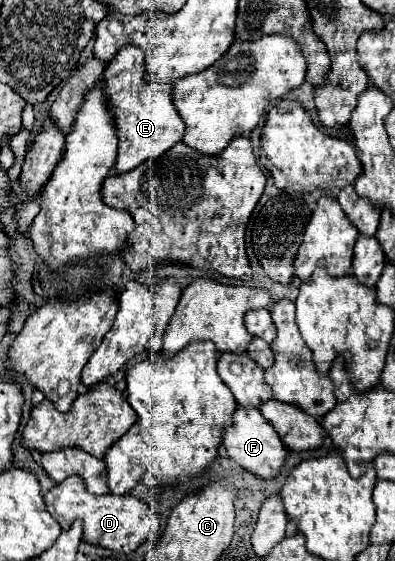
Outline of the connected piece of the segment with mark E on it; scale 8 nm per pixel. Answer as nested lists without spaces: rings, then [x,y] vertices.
[[[125,46],[103,72],[103,94],[109,110],[113,112],[119,150],[111,174],[123,174],[133,170],[145,160],[159,158],[177,142],[181,142],[185,124],[179,118],[171,102],[173,84],[151,84],[145,80],[145,54],[137,46]]]

